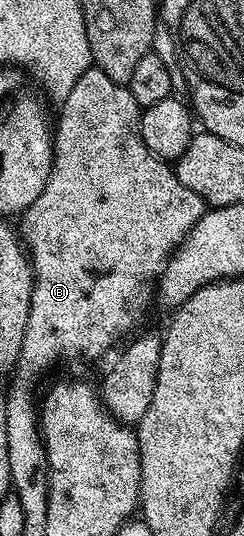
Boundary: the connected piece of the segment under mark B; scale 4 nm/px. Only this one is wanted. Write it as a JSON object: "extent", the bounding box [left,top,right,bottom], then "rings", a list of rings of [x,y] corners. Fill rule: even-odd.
{"extent":[19,66,207,375],"rings":[[[90,66],[60,107],[47,185],[20,216],[19,235],[33,264],[31,309],[19,360],[29,375],[47,370],[60,359],[97,359],[117,335],[128,336],[128,331],[148,313],[149,302],[154,302],[155,284],[166,261],[207,210],[199,193],[191,193],[179,181],[176,170],[143,145],[139,104],[126,84],[111,81],[107,73]]]}

